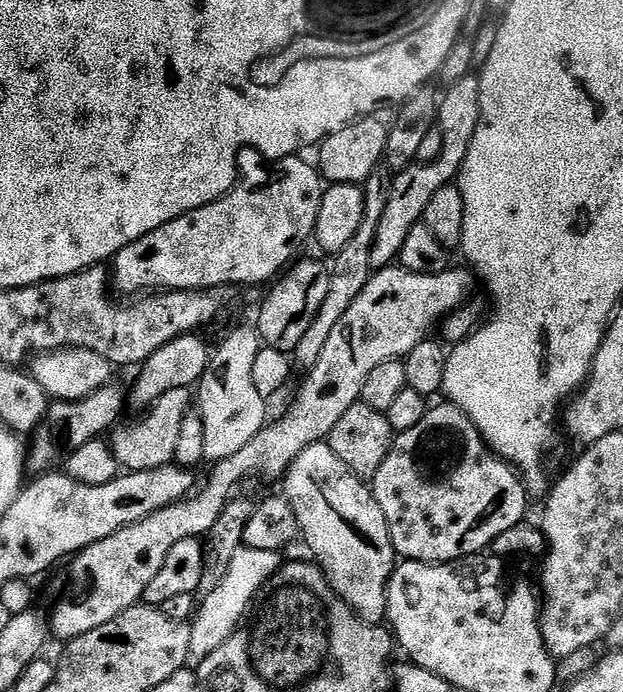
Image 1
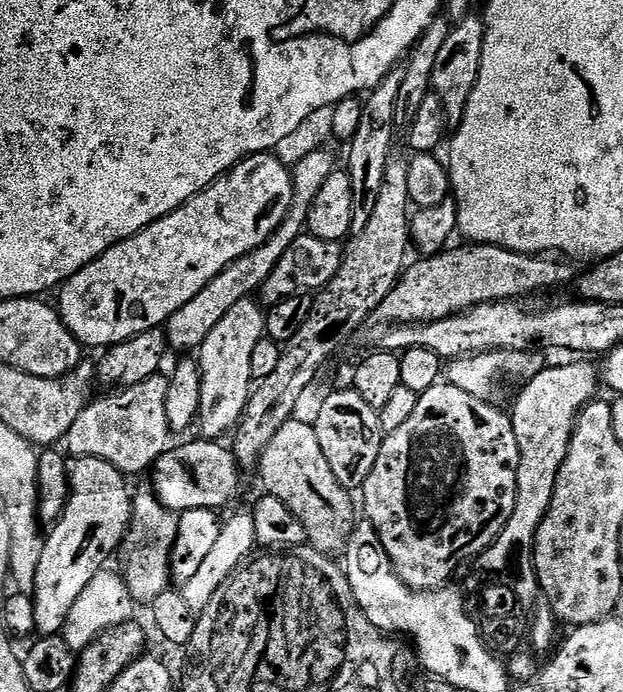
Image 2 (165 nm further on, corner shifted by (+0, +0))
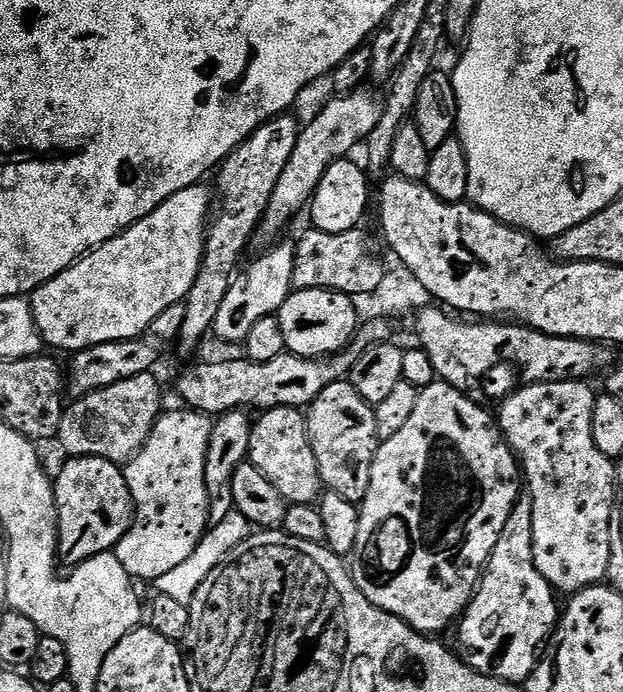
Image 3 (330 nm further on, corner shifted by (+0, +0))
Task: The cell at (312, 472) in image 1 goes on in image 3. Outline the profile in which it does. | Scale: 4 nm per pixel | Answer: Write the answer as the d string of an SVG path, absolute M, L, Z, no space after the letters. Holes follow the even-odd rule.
M270 408L263 414L257 415L251 425L247 459L260 473L278 490L278 494L289 505L312 504L321 495L322 485L318 462L314 458L314 450L308 437L308 422L305 413L299 408Z

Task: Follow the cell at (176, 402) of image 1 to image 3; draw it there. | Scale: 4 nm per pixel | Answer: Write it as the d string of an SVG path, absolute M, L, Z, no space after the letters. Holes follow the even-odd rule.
M143 372L134 378L114 382L105 388L95 388L85 396L73 399L60 419L58 444L68 451L69 457L93 456L106 458L121 466L127 464L144 445L162 414L160 384L154 377L152 372Z

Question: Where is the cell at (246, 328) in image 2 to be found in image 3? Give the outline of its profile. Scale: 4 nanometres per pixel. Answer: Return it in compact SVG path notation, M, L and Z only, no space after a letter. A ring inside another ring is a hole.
M292 242L284 243L269 247L257 260L252 260L249 264L247 261L232 277L232 285L226 290L226 298L222 298L222 306L218 310L214 325L214 336L218 339L243 342L260 320L275 317L286 298L292 295L296 245Z

